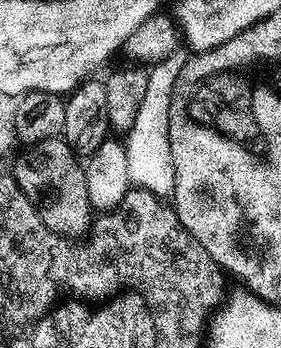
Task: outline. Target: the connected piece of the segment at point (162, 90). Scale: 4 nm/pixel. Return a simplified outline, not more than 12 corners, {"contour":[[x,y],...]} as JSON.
{"contour":[[186,55],[149,70],[124,141],[130,183],[168,199],[175,188],[169,113]]}

